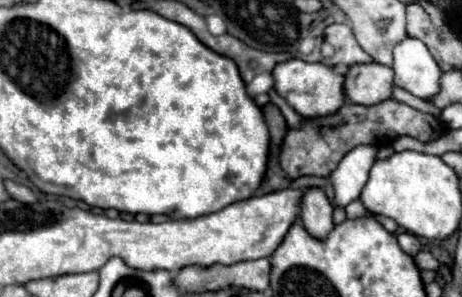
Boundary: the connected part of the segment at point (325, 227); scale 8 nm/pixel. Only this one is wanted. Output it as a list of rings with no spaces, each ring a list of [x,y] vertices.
[[[319,186],[305,188],[301,196],[299,220],[315,238],[325,238],[333,230],[335,224],[331,214],[333,214],[333,206],[329,198],[325,196],[323,188]]]

